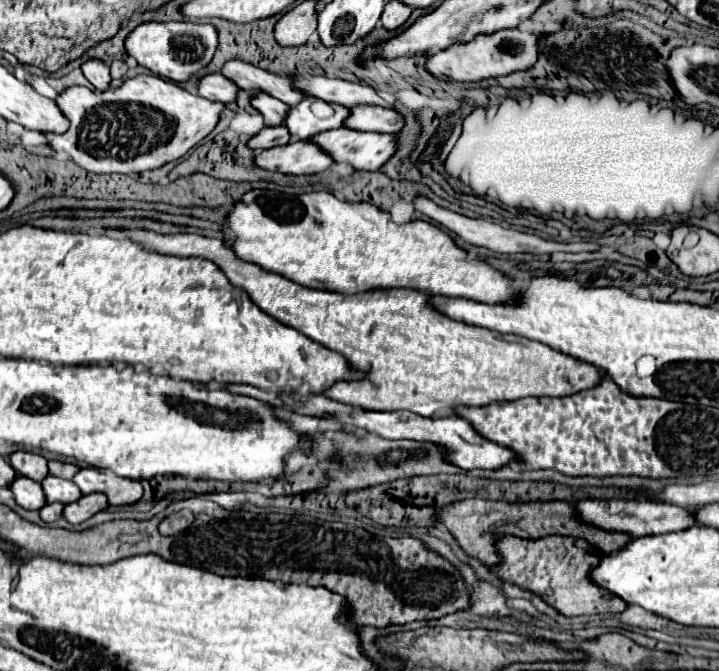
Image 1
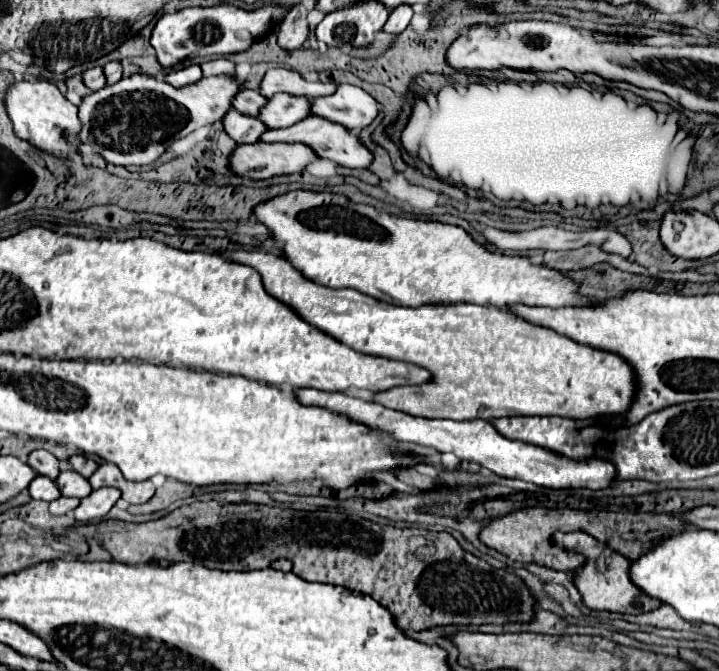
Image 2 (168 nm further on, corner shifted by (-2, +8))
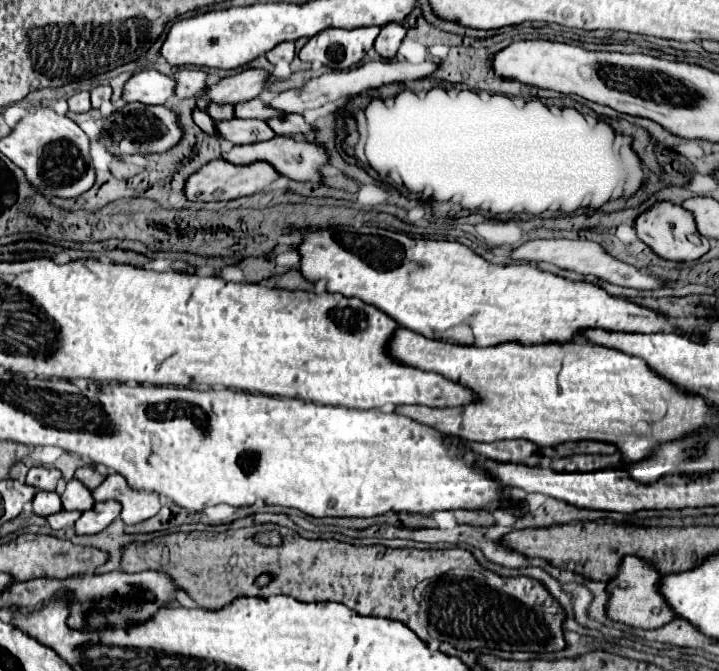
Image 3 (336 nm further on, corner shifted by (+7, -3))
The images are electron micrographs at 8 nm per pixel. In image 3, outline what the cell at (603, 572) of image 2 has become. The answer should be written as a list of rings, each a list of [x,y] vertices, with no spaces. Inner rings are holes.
[[[625,556],[619,564],[619,572],[617,576],[611,578],[611,582],[607,582],[607,606],[605,606],[605,614],[621,624],[633,626],[633,628],[643,628],[643,630],[651,630],[651,628],[659,628],[667,622],[671,622],[675,618],[673,610],[665,604],[663,596],[657,592],[657,582],[659,582],[661,574],[645,560],[639,560],[635,556]]]

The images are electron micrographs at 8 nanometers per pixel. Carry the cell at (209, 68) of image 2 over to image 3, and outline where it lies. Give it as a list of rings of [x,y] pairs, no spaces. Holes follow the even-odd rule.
[[[181,70],[173,76],[177,80],[175,94],[179,98],[193,98],[205,88],[205,78],[207,74],[203,70]]]

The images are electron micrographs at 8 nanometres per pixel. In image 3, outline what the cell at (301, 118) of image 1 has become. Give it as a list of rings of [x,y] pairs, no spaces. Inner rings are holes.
[[[225,120],[217,122],[217,132],[221,138],[231,140],[233,144],[251,144],[271,140],[275,136],[273,128],[265,120]]]

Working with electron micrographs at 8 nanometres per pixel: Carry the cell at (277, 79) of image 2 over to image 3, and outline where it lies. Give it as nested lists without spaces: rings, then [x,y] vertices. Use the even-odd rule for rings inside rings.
[[[255,98],[255,100],[243,102],[243,104],[235,104],[235,116],[237,118],[263,118],[263,120],[269,120],[269,118],[285,116],[285,112],[267,106],[261,98]]]

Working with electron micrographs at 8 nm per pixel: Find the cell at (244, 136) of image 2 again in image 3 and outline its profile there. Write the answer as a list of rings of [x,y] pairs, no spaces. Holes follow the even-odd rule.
[[[195,108],[195,110],[193,110],[193,120],[195,120],[195,124],[197,124],[203,132],[207,132],[207,134],[211,134],[211,136],[217,138],[217,132],[215,132],[215,120],[211,120],[211,116],[207,116],[205,110]]]

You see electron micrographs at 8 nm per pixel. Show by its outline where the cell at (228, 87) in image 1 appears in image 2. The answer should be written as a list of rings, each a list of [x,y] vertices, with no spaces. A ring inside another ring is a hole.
[[[190,65],[186,69],[180,69],[180,71],[172,71],[166,75],[166,83],[170,83],[172,87],[184,87],[184,85],[192,85],[196,81],[202,79],[202,73],[200,73],[200,65]]]

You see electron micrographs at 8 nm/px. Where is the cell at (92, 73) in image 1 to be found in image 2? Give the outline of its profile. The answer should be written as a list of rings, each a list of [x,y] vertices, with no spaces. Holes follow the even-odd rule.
[[[94,67],[94,69],[88,69],[84,75],[82,75],[82,81],[88,89],[92,91],[98,91],[106,85],[106,77],[104,77],[104,71],[100,67]]]

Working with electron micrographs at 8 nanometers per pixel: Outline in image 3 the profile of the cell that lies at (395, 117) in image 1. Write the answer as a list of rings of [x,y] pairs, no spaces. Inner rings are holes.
[[[287,114],[283,118],[271,118],[267,122],[275,130],[275,134],[305,134],[307,136],[315,132],[315,126],[305,122],[301,114]]]

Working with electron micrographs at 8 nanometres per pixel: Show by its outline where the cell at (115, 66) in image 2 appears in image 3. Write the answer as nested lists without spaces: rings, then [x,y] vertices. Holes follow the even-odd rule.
[[[97,86],[91,90],[91,104],[93,108],[101,108],[103,102],[111,98],[111,86]]]

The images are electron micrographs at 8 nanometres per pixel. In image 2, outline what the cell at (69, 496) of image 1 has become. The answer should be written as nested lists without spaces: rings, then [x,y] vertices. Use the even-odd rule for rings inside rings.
[[[62,471],[58,481],[56,481],[56,485],[58,485],[58,489],[62,491],[64,497],[78,497],[78,499],[82,499],[82,497],[88,497],[90,491],[92,491],[88,479],[84,479],[76,471]]]

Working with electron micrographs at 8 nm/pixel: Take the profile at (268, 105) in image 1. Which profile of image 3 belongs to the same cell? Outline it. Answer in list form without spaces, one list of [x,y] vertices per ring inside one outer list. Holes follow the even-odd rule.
[[[211,104],[211,106],[207,108],[207,114],[209,114],[215,122],[219,122],[219,120],[231,120],[231,118],[235,118],[233,110],[235,110],[235,108],[233,108],[231,104],[225,104],[225,106]]]

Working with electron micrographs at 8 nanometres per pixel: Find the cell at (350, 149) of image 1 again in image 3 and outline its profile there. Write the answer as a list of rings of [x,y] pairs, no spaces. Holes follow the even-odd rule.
[[[275,136],[267,142],[255,142],[255,144],[245,144],[245,146],[233,146],[231,152],[223,154],[225,160],[233,164],[251,164],[257,160],[265,160],[275,166],[275,170],[281,176],[287,176],[291,180],[309,180],[309,182],[321,182],[321,168],[329,164],[329,154],[323,144],[317,142],[307,142],[307,140],[295,140],[289,136]]]

